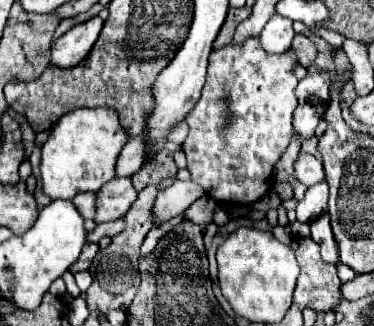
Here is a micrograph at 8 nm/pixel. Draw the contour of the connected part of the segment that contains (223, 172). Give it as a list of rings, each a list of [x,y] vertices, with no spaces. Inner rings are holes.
[[[248,38],[240,46],[228,44],[210,54],[210,66],[206,84],[202,88],[200,100],[194,104],[194,110],[184,118],[190,126],[190,134],[182,144],[182,150],[188,158],[188,172],[194,182],[198,182],[204,192],[216,202],[236,202],[252,204],[266,196],[272,188],[272,170],[280,160],[284,150],[292,140],[292,112],[296,108],[294,88],[298,84],[294,76],[294,66],[298,64],[296,50],[290,48],[282,54],[266,54],[260,46],[260,38]],[[224,98],[230,100],[230,112],[234,124],[224,124],[224,110],[216,110],[216,102]]]

